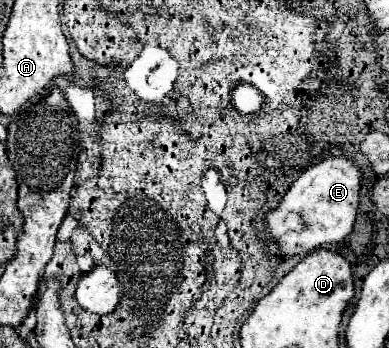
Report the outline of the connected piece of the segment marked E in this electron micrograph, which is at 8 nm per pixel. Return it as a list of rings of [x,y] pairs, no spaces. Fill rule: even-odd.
[[[329,158],[305,170],[285,192],[277,208],[265,214],[267,238],[277,246],[281,256],[309,254],[325,244],[341,242],[351,230],[359,204],[361,172],[353,160]]]

